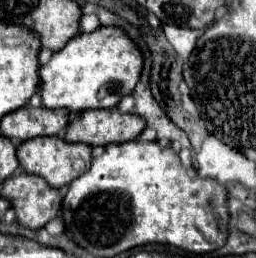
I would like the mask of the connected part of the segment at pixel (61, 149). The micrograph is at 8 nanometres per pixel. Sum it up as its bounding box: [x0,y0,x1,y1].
[17,137,91,189]

